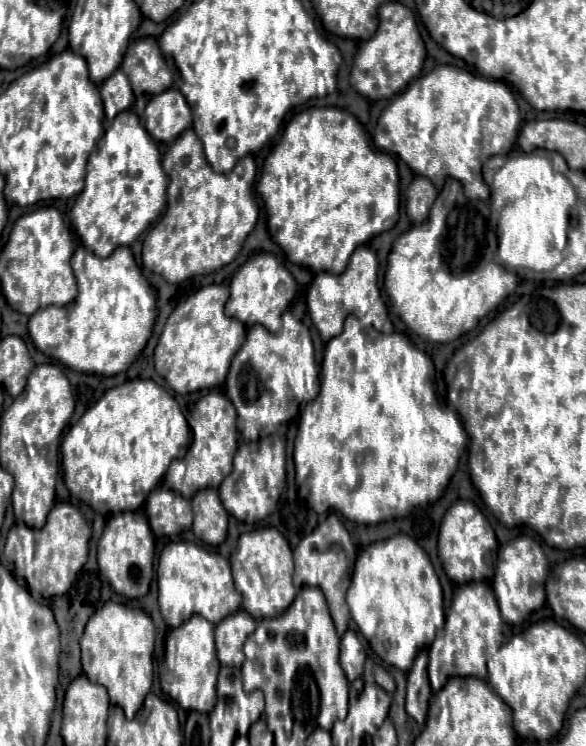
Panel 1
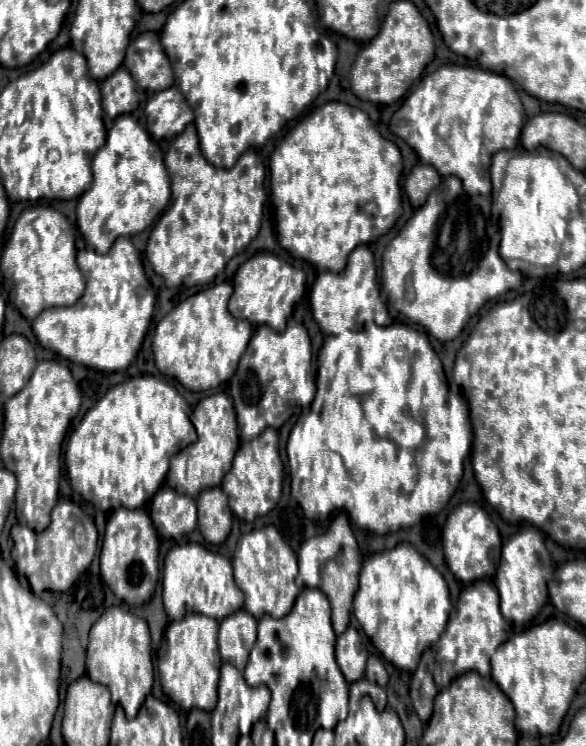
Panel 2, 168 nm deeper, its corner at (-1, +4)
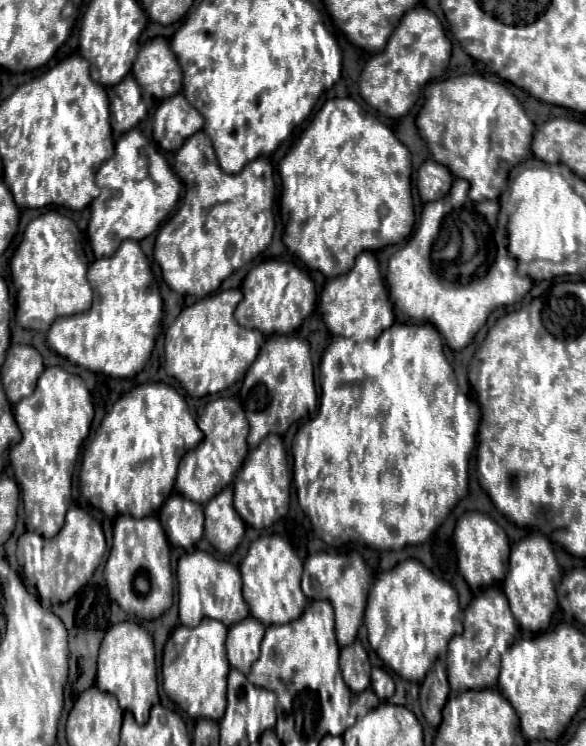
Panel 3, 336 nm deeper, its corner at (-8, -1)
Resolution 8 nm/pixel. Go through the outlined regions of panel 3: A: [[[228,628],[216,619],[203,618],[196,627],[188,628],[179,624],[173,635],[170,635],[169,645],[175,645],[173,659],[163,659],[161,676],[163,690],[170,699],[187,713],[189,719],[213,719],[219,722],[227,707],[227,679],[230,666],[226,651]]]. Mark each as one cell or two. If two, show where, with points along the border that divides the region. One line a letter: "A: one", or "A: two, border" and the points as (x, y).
A: one

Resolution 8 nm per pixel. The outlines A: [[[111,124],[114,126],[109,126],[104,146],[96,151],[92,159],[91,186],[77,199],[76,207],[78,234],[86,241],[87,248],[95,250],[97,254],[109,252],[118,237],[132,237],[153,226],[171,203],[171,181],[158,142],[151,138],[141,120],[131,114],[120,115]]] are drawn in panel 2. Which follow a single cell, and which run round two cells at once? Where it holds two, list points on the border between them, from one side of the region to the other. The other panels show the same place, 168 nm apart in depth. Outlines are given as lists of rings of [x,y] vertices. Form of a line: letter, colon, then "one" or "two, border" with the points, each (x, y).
A: one

